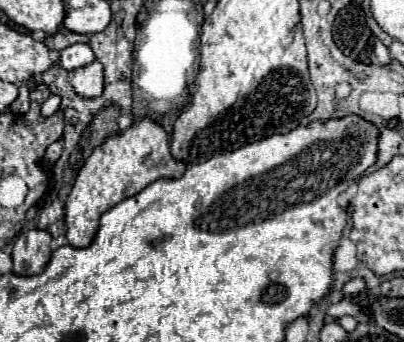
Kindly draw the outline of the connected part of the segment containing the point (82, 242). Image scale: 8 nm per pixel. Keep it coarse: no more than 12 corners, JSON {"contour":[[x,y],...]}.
{"contour":[[145,117],[109,137],[65,201],[67,241],[149,183],[181,177],[165,129]]}

